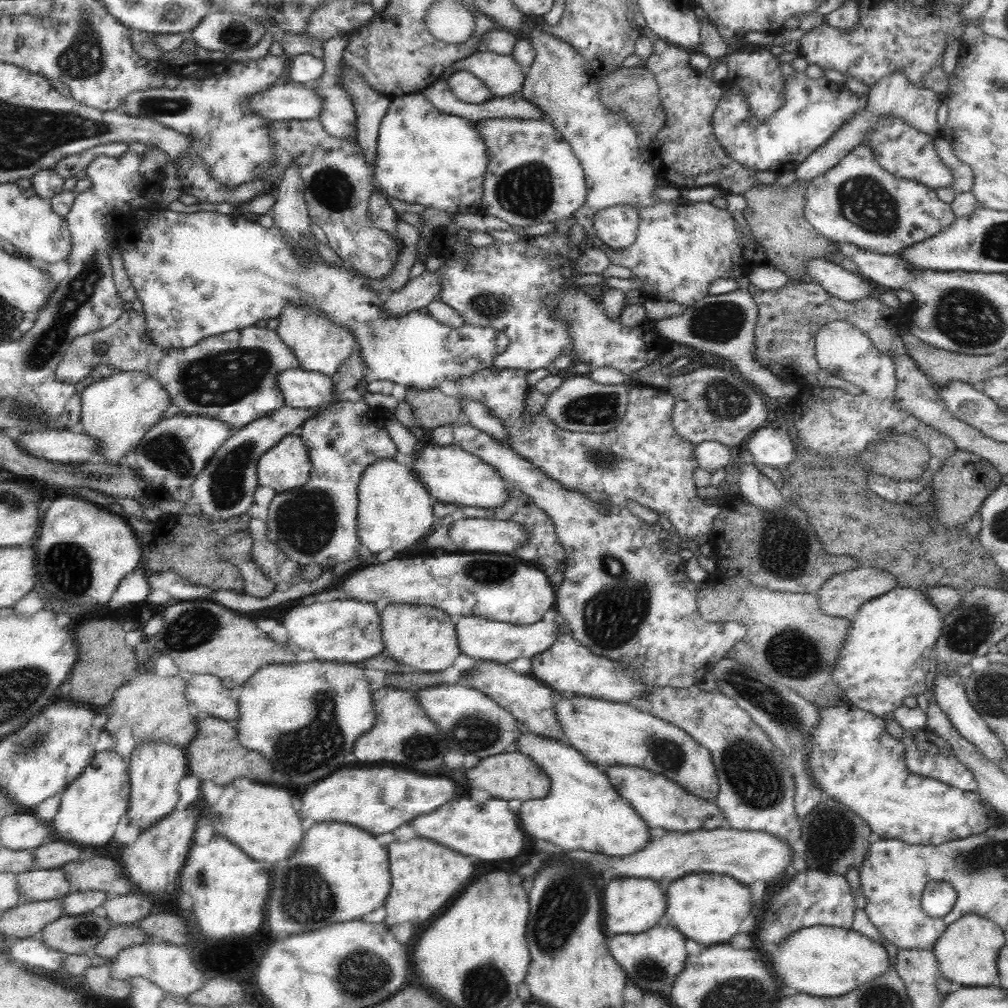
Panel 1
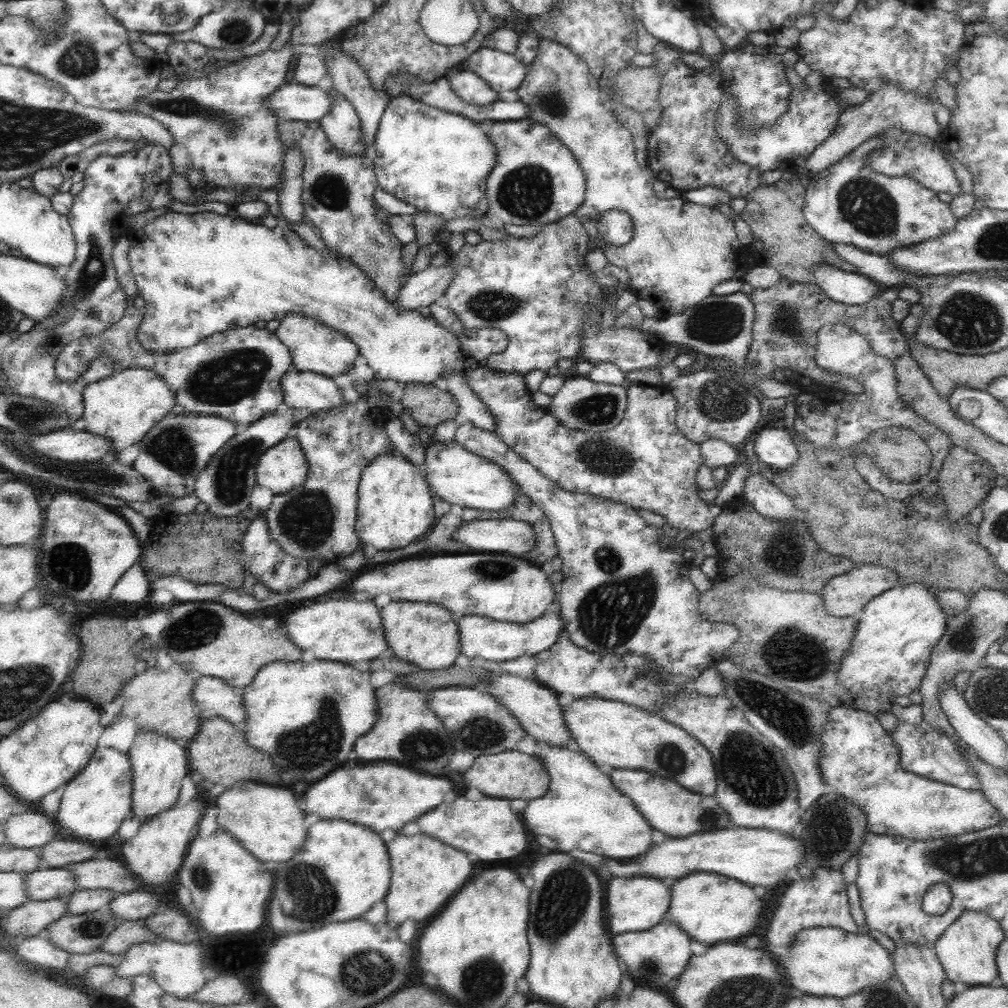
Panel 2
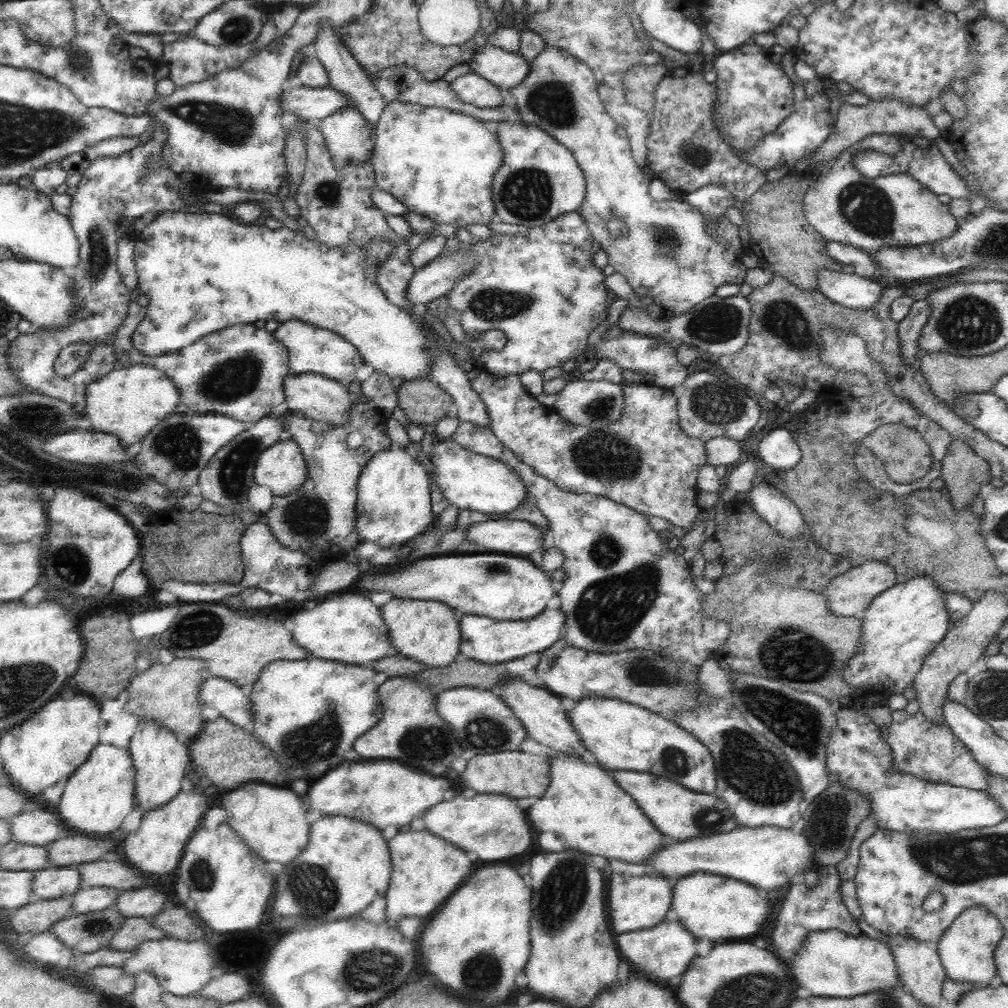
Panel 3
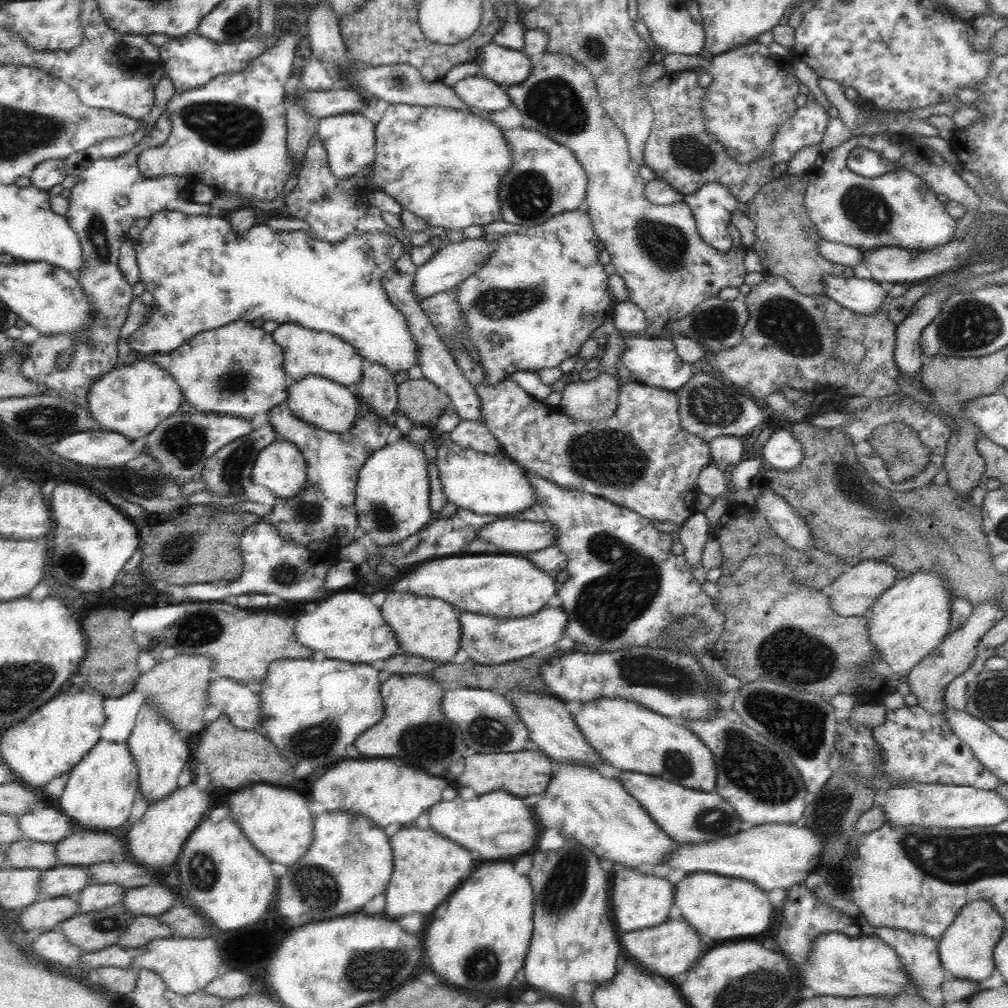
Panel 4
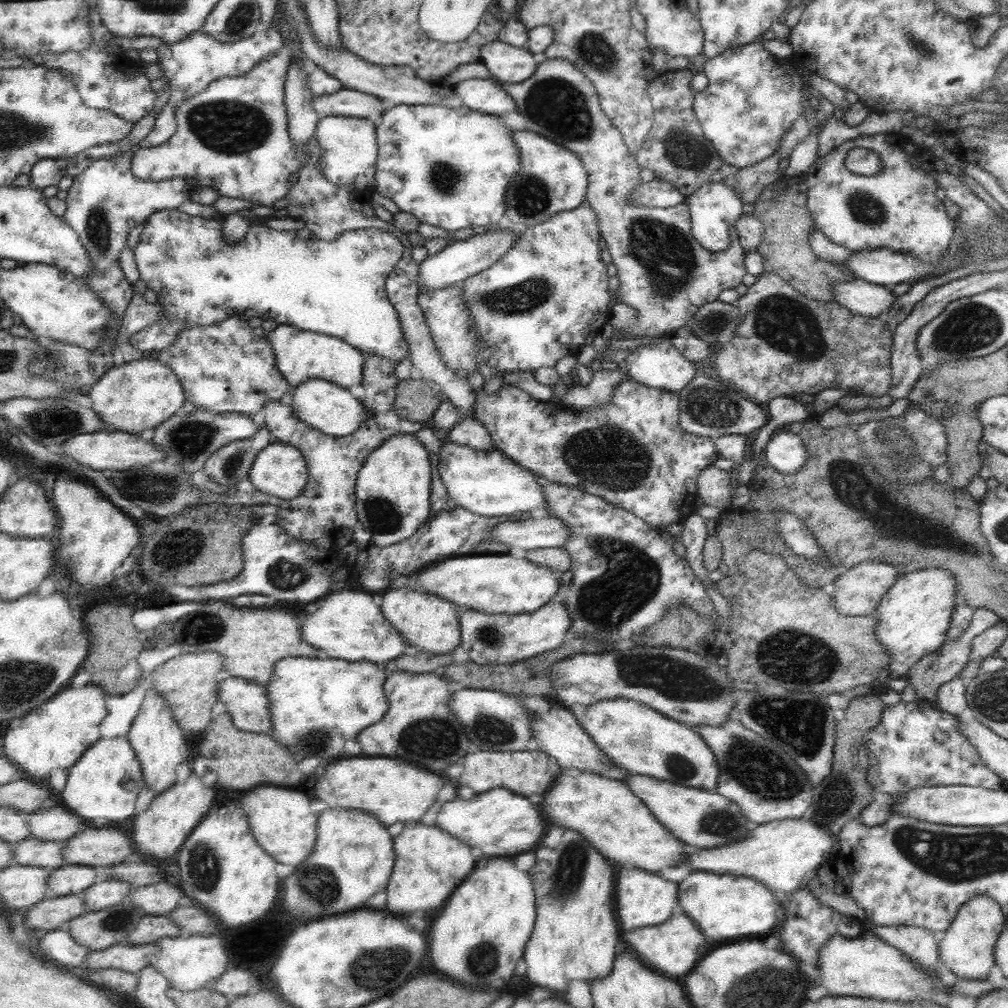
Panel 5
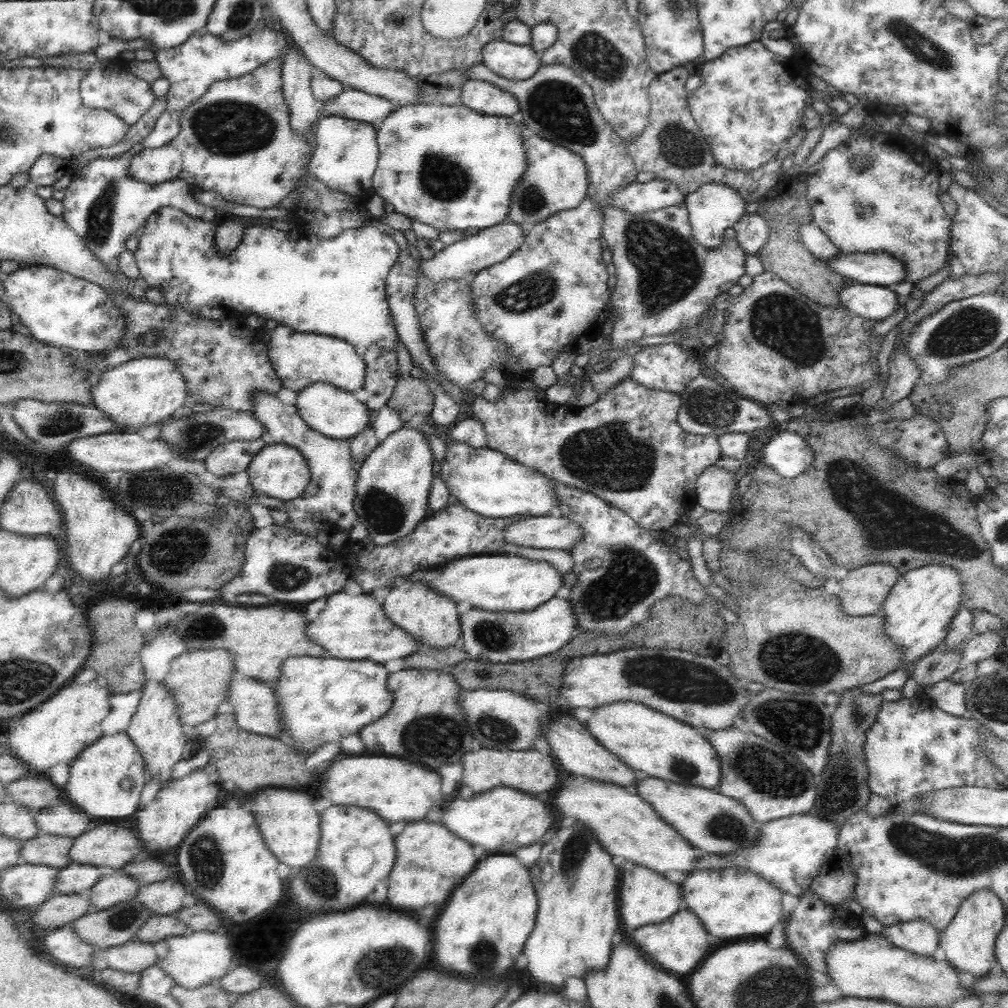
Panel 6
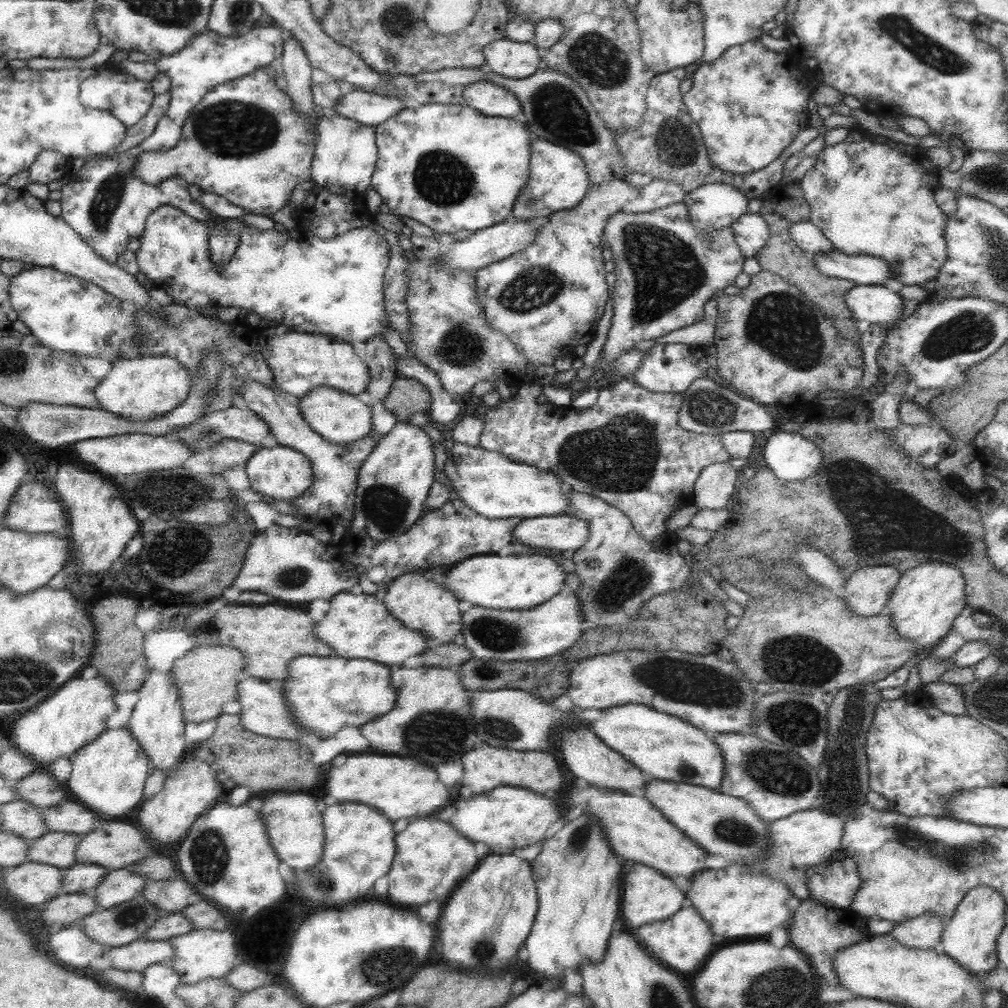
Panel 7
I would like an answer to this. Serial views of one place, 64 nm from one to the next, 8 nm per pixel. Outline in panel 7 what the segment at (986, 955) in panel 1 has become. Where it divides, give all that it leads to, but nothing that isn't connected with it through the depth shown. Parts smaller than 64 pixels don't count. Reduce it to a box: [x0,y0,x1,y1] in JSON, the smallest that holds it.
[941,886,1007,976]

